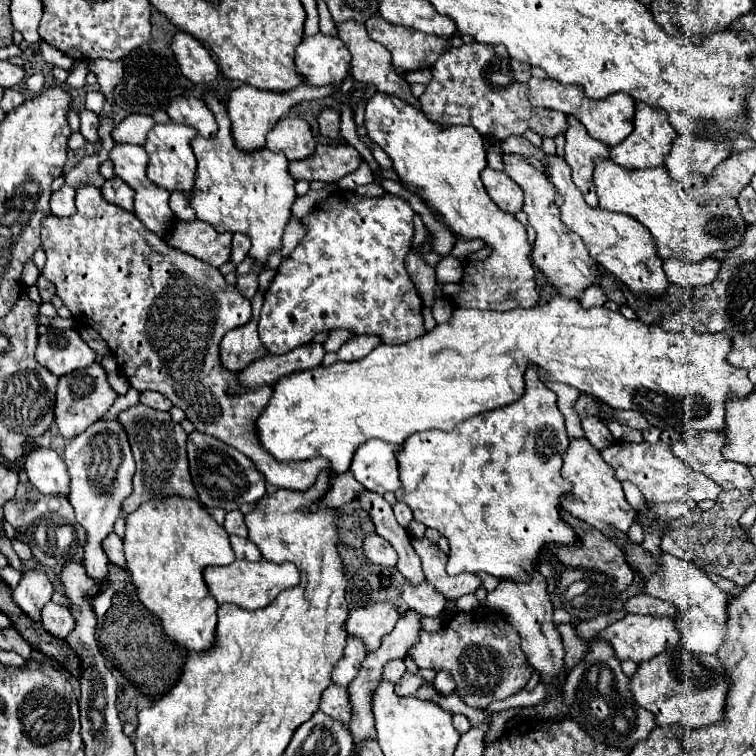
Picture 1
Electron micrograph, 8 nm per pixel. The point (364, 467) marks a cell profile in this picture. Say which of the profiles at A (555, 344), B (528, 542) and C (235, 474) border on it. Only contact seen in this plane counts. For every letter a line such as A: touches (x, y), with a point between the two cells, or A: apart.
A: touches (368, 440)
B: touches (398, 469)
C: apart

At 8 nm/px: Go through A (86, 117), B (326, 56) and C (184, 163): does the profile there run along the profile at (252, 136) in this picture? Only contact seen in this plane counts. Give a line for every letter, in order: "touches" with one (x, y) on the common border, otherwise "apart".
A: apart
B: touches (323, 85)
C: apart

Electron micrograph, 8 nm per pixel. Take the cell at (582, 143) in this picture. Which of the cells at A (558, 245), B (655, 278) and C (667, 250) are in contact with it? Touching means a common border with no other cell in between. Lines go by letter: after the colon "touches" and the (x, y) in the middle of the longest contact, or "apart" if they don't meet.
A: apart
B: touches (577, 186)
C: touches (593, 179)

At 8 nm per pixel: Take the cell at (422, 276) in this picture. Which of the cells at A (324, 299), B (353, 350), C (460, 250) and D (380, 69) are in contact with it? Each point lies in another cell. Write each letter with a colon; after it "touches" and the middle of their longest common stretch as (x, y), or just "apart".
A: touches (411, 279)
B: apart
C: apart
D: apart

